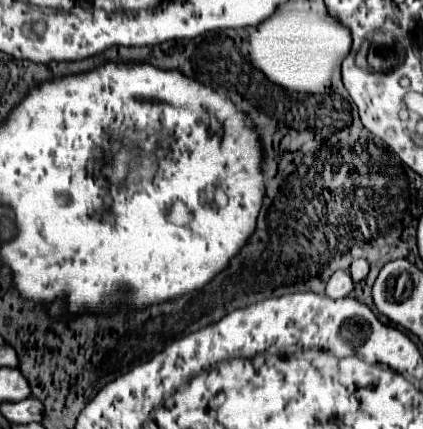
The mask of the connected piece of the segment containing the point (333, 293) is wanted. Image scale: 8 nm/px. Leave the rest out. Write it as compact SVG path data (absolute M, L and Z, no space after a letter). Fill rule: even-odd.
M335 271L327 283L327 295L333 299L341 299L351 295L355 289L355 283L349 275L349 271Z

